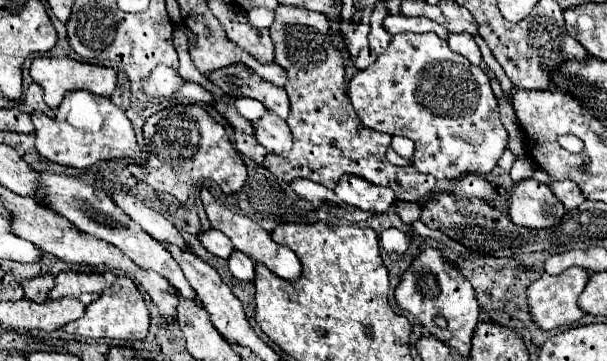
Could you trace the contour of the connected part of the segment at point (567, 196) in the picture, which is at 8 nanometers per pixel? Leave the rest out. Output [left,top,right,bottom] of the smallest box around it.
[534,168,586,210]

